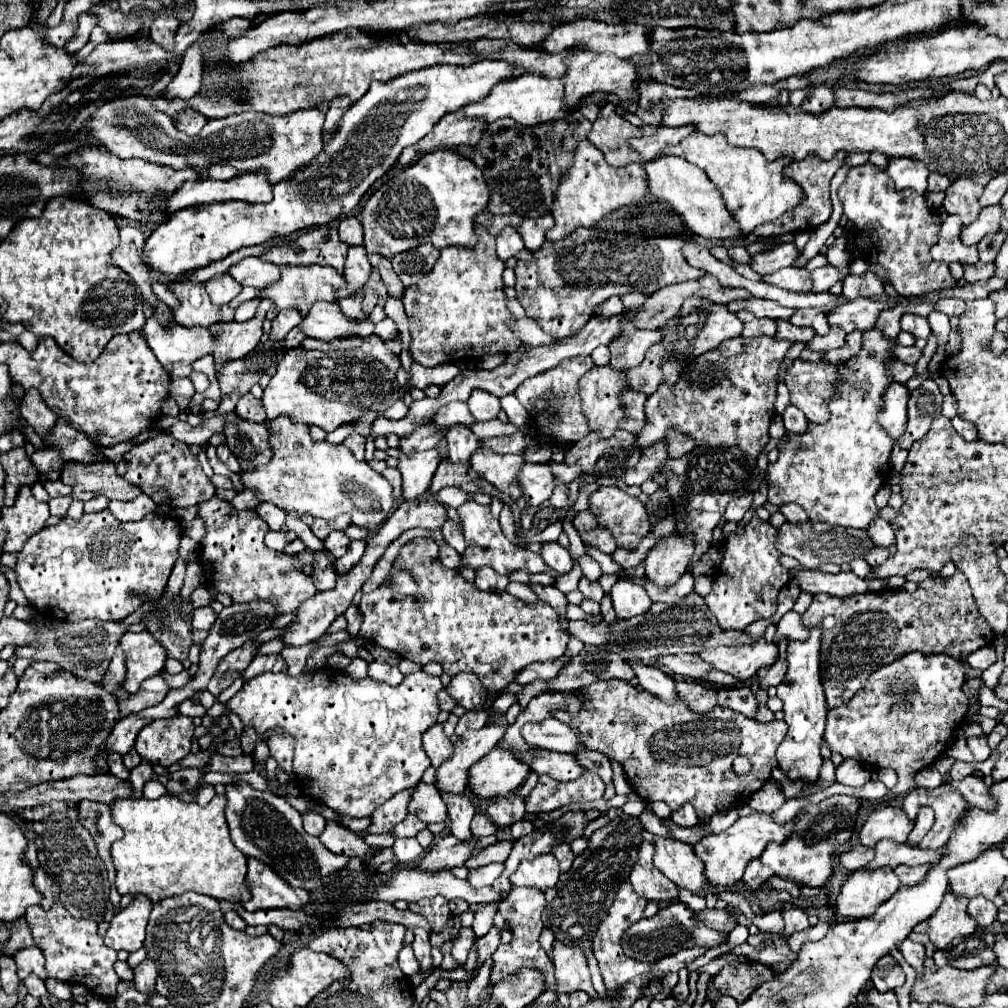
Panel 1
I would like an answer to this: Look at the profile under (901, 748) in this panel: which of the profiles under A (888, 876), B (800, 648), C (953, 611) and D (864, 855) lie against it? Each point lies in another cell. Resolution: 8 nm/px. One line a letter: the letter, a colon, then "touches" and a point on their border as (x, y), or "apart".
A: apart
B: touches (825, 725)
C: touches (892, 662)
D: apart

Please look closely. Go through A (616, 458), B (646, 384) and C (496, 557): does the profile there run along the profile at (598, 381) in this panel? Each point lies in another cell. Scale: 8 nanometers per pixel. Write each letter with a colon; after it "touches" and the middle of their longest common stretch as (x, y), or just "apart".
A: touches (599, 434)
B: touches (625, 379)
C: apart

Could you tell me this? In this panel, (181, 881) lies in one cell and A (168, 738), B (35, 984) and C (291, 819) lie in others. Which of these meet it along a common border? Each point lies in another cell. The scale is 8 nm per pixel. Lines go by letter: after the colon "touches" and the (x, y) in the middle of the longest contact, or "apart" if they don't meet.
A: apart
B: apart
C: touches (229, 829)

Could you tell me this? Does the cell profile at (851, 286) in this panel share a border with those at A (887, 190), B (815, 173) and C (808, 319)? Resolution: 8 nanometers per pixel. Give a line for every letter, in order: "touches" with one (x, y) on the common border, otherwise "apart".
A: touches (876, 274)
B: apart
C: apart

